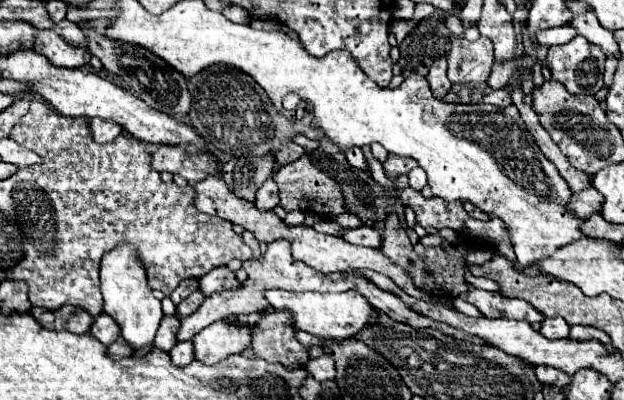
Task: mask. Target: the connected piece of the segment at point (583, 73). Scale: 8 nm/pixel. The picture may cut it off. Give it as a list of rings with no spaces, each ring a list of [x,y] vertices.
[[[575,36],[563,46],[551,46],[547,52],[547,66],[553,78],[571,94],[595,96],[603,86],[605,54],[583,36]]]

